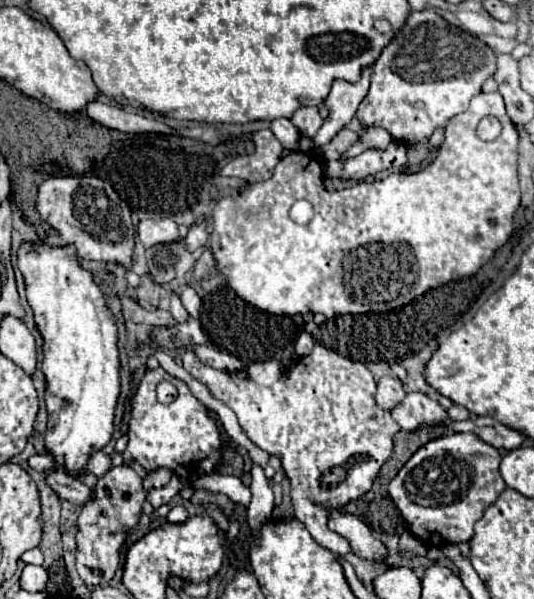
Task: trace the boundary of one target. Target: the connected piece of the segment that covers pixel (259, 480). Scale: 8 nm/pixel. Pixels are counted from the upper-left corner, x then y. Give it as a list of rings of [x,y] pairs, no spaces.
[[[254,464],[252,466],[252,502],[248,506],[248,524],[254,536],[260,534],[262,524],[266,524],[268,518],[272,518],[272,510],[274,510],[274,494],[272,488],[264,476],[264,468]]]

